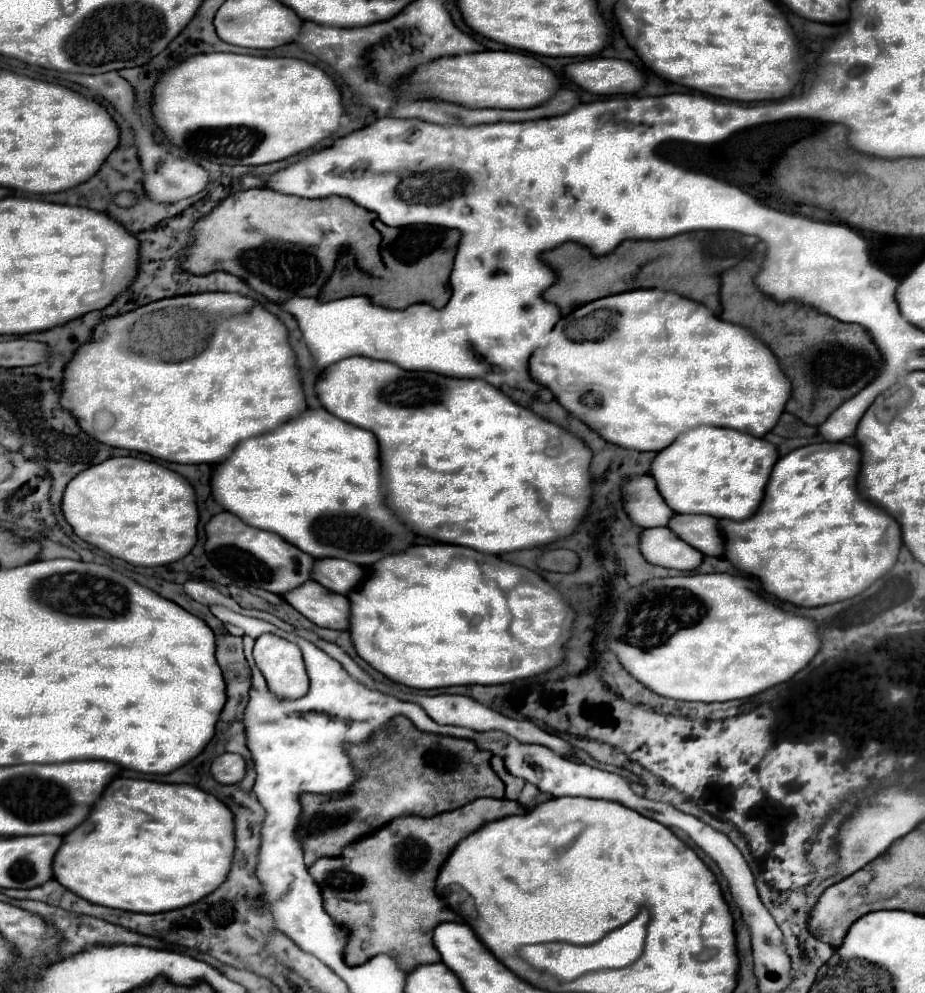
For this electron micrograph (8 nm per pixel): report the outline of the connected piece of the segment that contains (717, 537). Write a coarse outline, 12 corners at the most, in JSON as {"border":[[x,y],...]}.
{"border":[[674,515],[668,527],[700,553],[720,557],[710,515]]}

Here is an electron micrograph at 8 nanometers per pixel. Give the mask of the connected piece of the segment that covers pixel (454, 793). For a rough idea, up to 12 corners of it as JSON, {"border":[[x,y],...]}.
{"border":[[394,717],[300,795],[306,865],[400,815],[504,797],[492,753]]}

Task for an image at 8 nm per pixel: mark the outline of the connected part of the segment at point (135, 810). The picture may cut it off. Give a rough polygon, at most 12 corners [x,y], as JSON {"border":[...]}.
{"border":[[116,777],[54,879],[162,913],[220,887],[234,817],[200,787]]}

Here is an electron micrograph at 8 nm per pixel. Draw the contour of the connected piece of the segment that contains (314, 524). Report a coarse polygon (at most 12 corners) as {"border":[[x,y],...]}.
{"border":[[322,407],[238,443],[210,491],[314,559],[416,535],[374,433]]}

